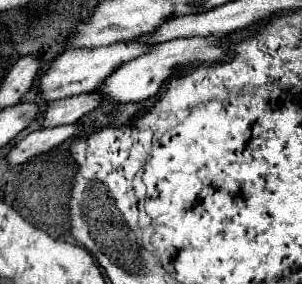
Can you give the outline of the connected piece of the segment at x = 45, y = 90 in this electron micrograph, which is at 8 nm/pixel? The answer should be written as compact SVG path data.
M123 41L113 43L113 45L105 45L105 47L97 47L97 49L65 51L41 75L37 91L43 97L43 101L55 101L55 99L73 97L73 95L79 95L79 93L91 93L93 87L97 89L107 79L107 75L111 75L111 71L115 71L115 67L119 67L121 63L125 63L129 59L135 59L135 57L143 55L145 51L149 51L149 47L143 47L139 43L123 43Z

